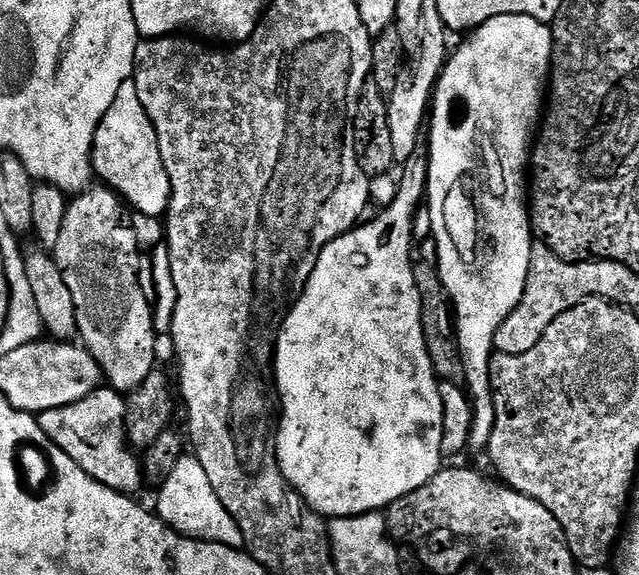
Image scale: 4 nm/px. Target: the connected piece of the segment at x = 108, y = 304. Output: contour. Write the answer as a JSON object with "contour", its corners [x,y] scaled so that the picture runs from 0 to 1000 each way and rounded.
{"contour":[[[161,320],[152,323],[131,330],[128,337],[106,350],[95,390],[95,410],[89,410],[83,423],[83,447],[114,515],[114,536],[121,536],[122,586],[128,600],[161,642],[166,670],[172,677],[203,682],[216,677],[233,654],[233,647],[244,642],[244,548],[239,544],[239,525],[232,506],[230,511],[224,506],[224,483],[218,478],[218,414],[205,395],[205,379],[199,374],[200,360],[178,330]]]}

